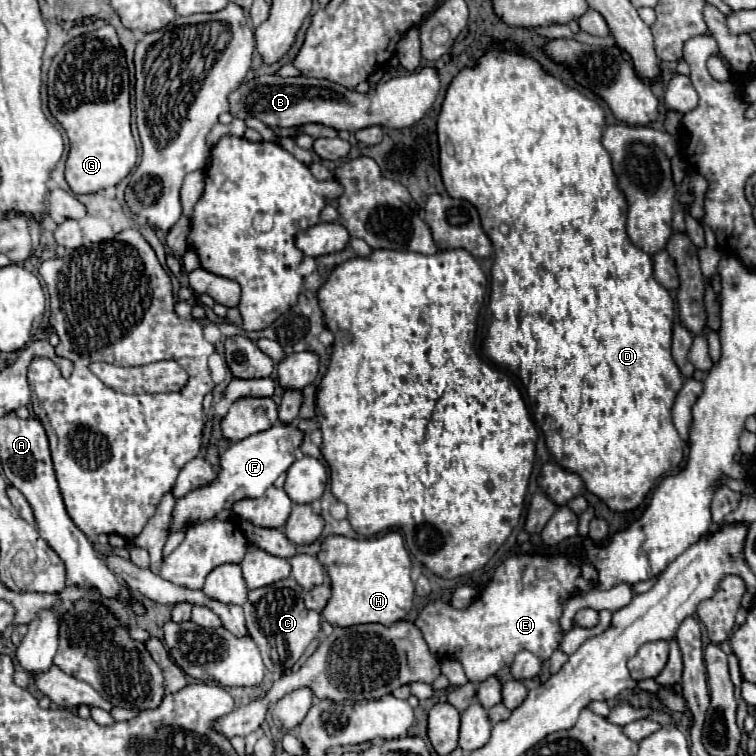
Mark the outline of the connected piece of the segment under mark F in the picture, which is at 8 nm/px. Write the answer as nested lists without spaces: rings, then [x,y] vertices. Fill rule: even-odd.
[[[280,422],[278,426],[272,426],[264,432],[258,432],[240,442],[234,442],[220,458],[220,474],[214,480],[214,484],[210,484],[208,488],[198,488],[188,496],[176,500],[172,530],[186,528],[188,520],[192,524],[210,520],[220,510],[230,508],[240,498],[262,496],[276,482],[276,478],[292,466],[294,452],[302,446],[302,440],[304,440],[304,432],[300,428],[296,428],[294,424]]]

